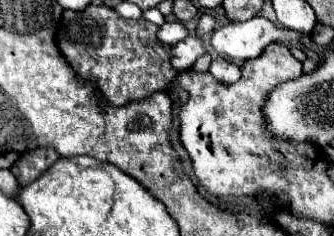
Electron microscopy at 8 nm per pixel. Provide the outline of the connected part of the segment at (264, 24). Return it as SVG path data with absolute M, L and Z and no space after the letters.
M254 16L244 22L230 22L218 28L212 36L214 50L232 62L246 62L262 54L262 50L270 42L296 42L298 32L290 32L286 28L274 26L270 20L262 16Z

